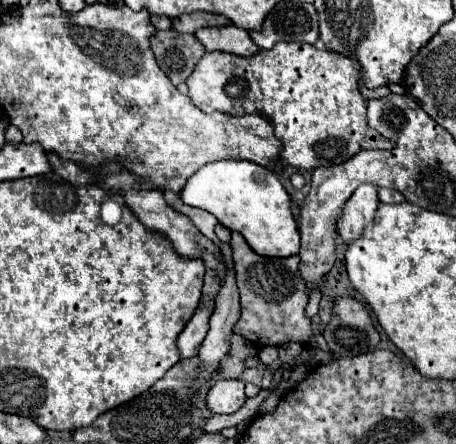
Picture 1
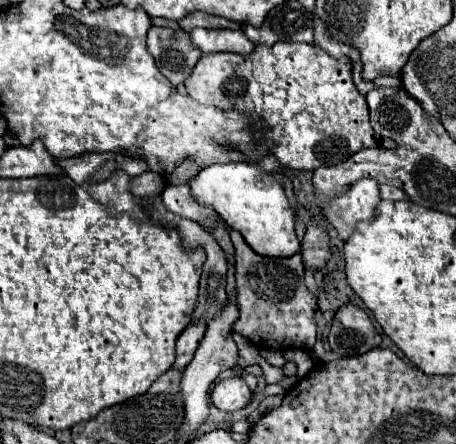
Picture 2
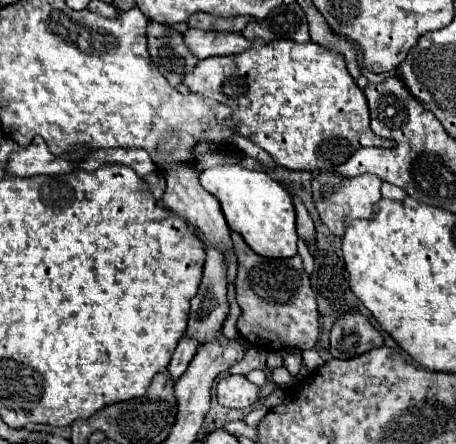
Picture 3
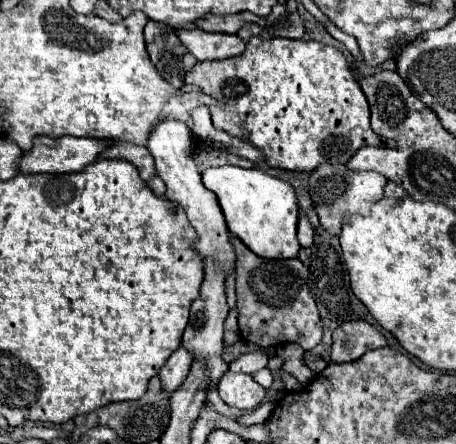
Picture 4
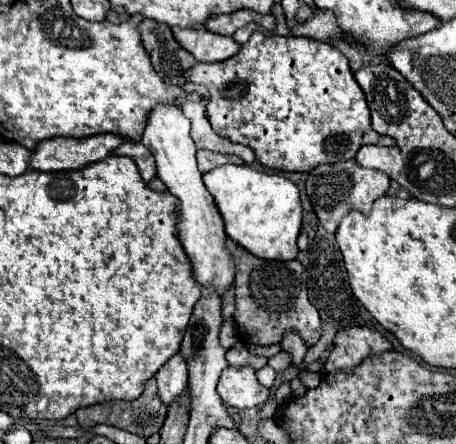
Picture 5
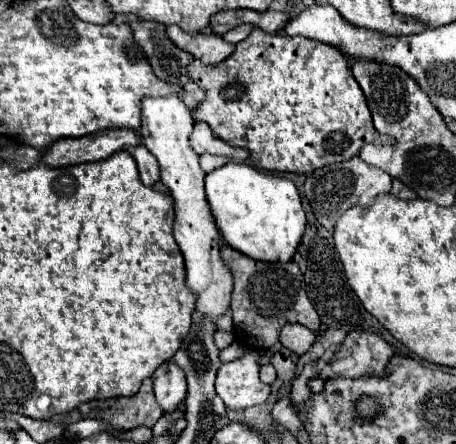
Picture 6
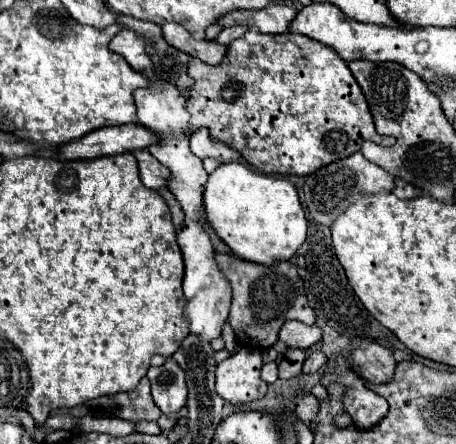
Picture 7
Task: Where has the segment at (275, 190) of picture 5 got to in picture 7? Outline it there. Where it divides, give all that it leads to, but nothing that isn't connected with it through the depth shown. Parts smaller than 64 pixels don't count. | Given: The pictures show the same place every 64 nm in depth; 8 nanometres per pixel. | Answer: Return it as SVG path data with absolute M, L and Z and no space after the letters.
M240 162L220 164L208 178L204 208L214 232L228 248L250 262L266 264L290 260L306 240L306 216L296 188L284 178L260 174Z

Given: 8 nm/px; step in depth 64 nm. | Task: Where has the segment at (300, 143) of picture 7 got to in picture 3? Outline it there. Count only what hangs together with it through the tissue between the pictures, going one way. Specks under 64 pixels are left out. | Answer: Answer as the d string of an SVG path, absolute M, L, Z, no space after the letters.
M254 40L252 48L242 54L200 60L196 68L184 78L184 84L190 92L232 108L232 124L236 126L236 134L256 142L274 158L276 164L290 170L330 170L332 166L346 162L358 148L393 148L396 145L394 140L380 138L370 130L366 96L348 74L344 56L314 42L298 44L290 40Z

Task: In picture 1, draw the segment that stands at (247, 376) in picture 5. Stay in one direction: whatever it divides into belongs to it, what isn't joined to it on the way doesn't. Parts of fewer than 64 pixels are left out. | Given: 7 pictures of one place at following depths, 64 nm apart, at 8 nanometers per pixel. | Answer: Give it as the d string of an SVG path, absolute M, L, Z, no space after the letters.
M218 380L206 394L206 408L214 414L232 414L246 402L242 380Z

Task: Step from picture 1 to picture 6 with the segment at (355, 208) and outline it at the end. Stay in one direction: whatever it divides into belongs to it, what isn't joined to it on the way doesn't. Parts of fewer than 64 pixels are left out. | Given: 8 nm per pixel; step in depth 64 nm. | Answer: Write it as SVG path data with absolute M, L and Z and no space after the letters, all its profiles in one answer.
M358 156L350 158L348 162L336 162L336 164L330 164L330 166L324 166L324 168L318 168L316 172L312 172L308 178L306 178L306 184L304 184L304 194L312 206L312 212L316 216L316 220L332 230L338 222L338 218L352 206L364 206L368 208L378 194L386 194L390 192L392 188L392 178L380 170L380 168L374 168L370 164L366 164L364 160L360 160Z

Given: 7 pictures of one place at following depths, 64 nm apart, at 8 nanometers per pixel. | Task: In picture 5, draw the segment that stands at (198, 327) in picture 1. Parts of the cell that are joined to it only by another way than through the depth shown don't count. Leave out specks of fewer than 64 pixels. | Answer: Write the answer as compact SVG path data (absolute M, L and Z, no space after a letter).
M180 352L174 354L158 372L158 396L164 400L164 404L170 404L176 396L184 392L188 386L188 368L184 368L184 360L180 360Z

